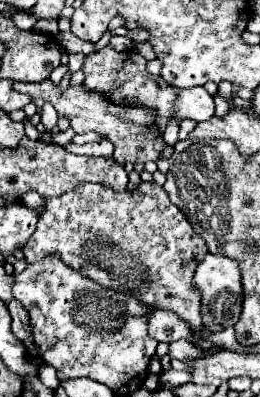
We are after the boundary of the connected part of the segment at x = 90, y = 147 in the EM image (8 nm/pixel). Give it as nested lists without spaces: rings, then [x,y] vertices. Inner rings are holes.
[[[109,140],[87,143],[84,145],[78,145],[73,142],[70,142],[64,145],[64,148],[68,152],[86,156],[110,157],[112,156],[114,151],[114,146]]]

